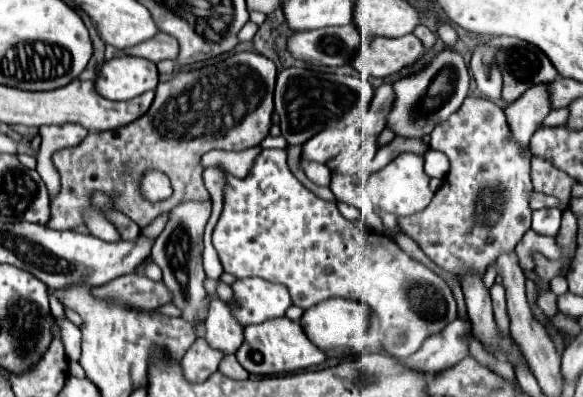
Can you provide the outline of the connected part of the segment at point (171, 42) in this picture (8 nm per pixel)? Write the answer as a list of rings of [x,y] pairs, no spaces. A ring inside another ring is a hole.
[[[159,32],[155,38],[151,38],[149,42],[141,42],[133,48],[127,48],[125,50],[127,54],[131,56],[139,56],[139,58],[147,58],[151,62],[159,62],[159,60],[177,60],[177,54],[179,54],[179,42],[165,34],[165,32]]]

